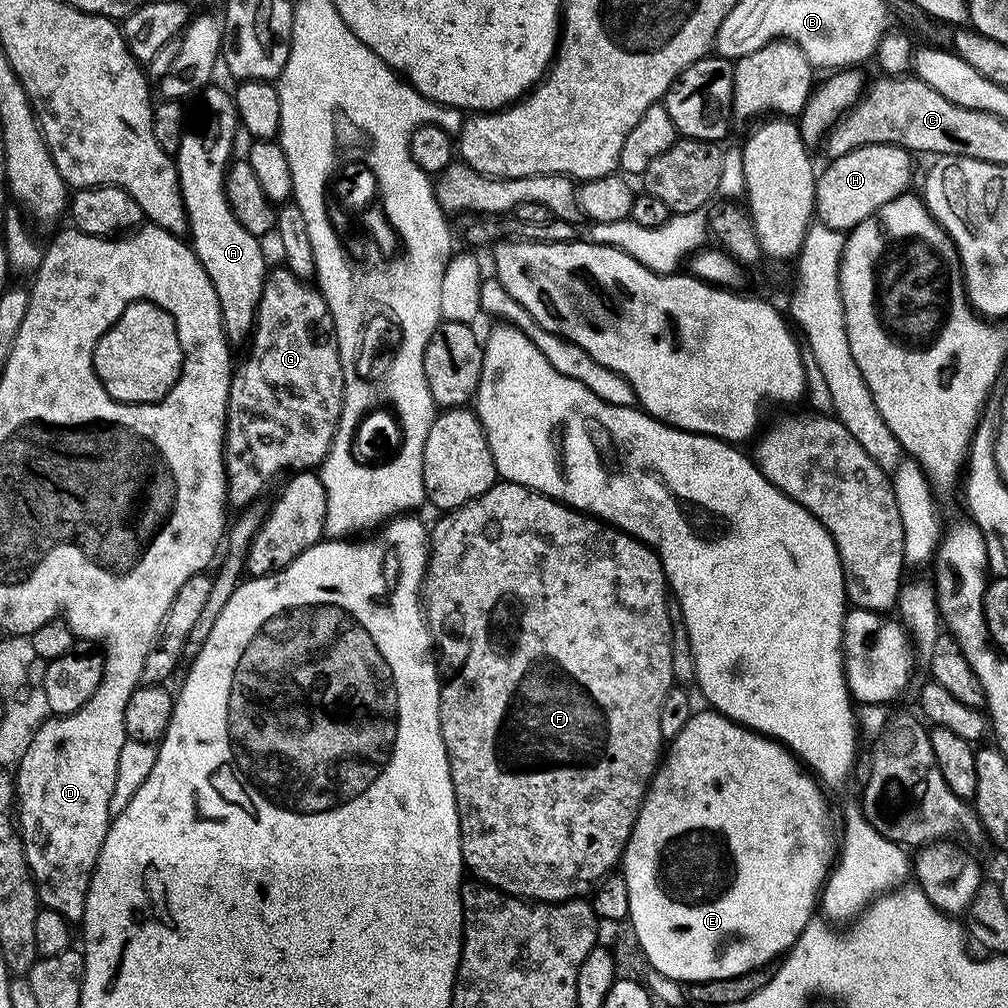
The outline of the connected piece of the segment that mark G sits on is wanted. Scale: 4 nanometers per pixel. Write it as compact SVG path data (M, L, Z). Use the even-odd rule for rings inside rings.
M286 266L279 267L273 267L264 278L256 322L246 344L248 353L241 364L235 365L229 387L224 466L228 481L227 503L231 507L233 504L236 510L255 505L259 501L256 499L285 474L293 470L312 470L323 464L336 437L344 405L344 367L328 303L315 283L295 276Z

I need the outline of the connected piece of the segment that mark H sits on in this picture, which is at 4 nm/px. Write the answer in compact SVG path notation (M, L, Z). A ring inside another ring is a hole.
M867 144L858 146L841 156L831 157L827 161L828 165L824 169L822 167L819 169L816 177L815 219L839 232L845 234L851 232L853 228L866 222L866 218L870 218L876 215L878 210L882 210L882 206L886 206L886 202L905 195L909 191L908 183L912 180L912 160L914 160L913 153L909 152L907 148L899 148L893 144Z

